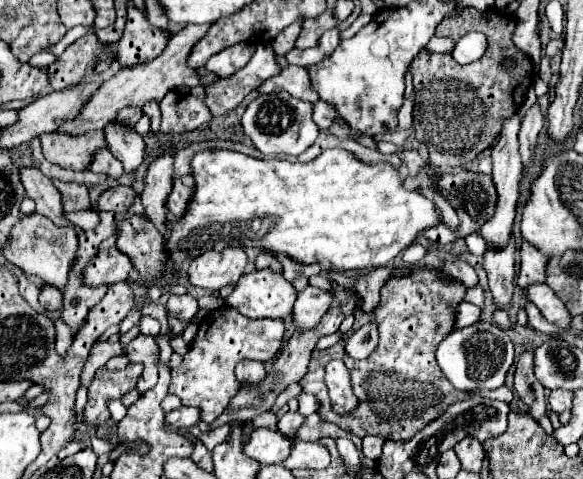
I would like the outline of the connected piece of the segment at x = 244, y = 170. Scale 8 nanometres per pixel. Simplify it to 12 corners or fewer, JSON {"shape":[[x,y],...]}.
{"shape":[[229,149],[191,159],[175,273],[259,247],[387,265],[439,223],[389,163]]}

